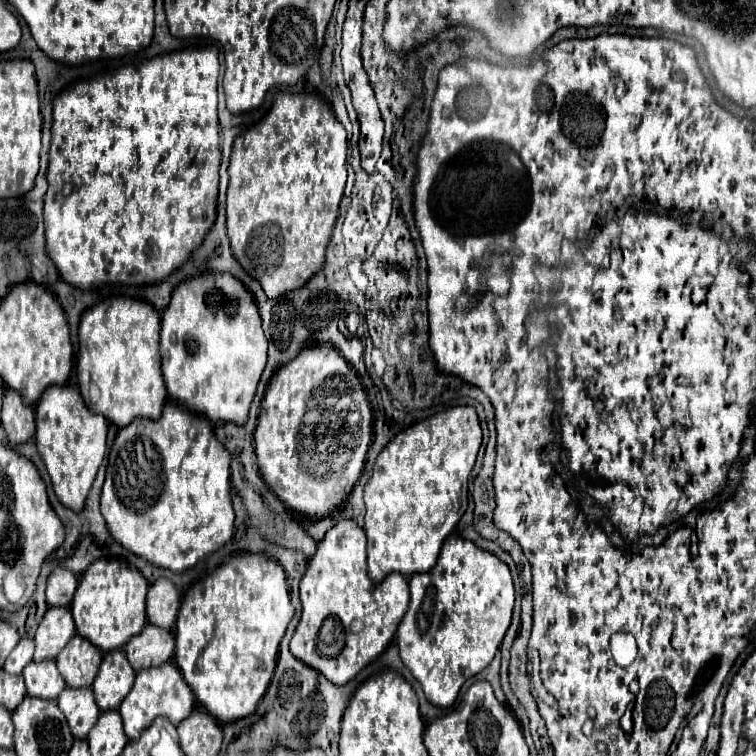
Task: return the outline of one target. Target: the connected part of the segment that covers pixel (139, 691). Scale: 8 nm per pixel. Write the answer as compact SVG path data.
M165 662L163 666L157 668L145 668L137 672L133 690L125 696L125 700L119 706L119 714L123 718L123 728L127 738L139 738L139 734L157 718L157 716L167 716L173 724L179 724L183 718L189 716L193 710L195 696L189 690L189 684L181 678L181 672L177 670L175 664Z

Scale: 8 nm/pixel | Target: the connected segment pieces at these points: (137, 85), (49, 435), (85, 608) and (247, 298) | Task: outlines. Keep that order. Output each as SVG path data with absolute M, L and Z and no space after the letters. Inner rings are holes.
M205 46L205 48L185 48L185 50L173 50L173 52L165 52L159 54L155 58L149 58L145 62L141 62L139 66L123 66L119 70L115 70L113 74L105 74L93 80L85 80L85 82L77 82L71 88L63 90L55 102L53 102L53 126L51 126L51 150L49 150L49 170L47 170L47 182L49 182L49 190L45 196L45 238L47 238L47 252L53 260L53 264L57 266L61 278L65 282L69 282L71 286L77 288L91 288L93 284L153 284L163 280L165 276L169 276L173 270L177 270L187 258L189 254L201 246L205 234L209 232L209 228L215 222L217 216L217 188L219 188L219 164L221 164L221 148L219 148L219 120L217 120L217 78L219 78L219 50L215 46Z
M51 386L45 390L35 406L35 420L37 450L51 476L53 490L63 506L79 512L105 454L107 422L101 418L101 414L87 408L77 386Z
M117 558L95 560L81 574L79 586L71 602L71 614L73 614L77 632L89 638L89 642L93 642L103 652L125 646L129 638L141 632L141 628L145 626L147 588L149 588L149 582L145 582L141 572L133 564L127 564Z
M209 272L209 274L201 274L201 276L193 276L193 278L183 280L173 290L171 302L163 310L163 320L161 320L161 360L163 360L163 380L165 380L165 386L167 386L167 392L169 392L171 398L179 400L189 410L197 410L197 414L205 414L205 418L209 418L213 422L235 422L235 424L245 422L245 418L249 414L251 400L253 400L253 396L257 392L259 378L261 378L265 362L267 362L267 338L263 334L263 328L261 328L261 316L259 316L257 304L253 300L253 296L247 292L247 288L237 278L233 278L231 274L213 274L213 272Z

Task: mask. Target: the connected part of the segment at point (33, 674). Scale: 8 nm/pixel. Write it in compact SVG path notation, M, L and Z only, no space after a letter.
M43 660L43 662L29 662L23 668L23 678L27 686L29 696L55 700L59 692L65 688L63 676L59 674L55 660Z

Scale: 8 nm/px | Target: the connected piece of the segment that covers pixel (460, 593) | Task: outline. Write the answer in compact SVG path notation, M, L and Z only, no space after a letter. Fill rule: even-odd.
M449 536L443 544L435 568L423 574L413 574L409 580L409 588L411 600L397 630L401 660L413 672L427 700L433 706L451 706L461 686L491 664L511 624L515 596L509 566L501 562L495 554L475 546L471 540L465 540L461 536Z

